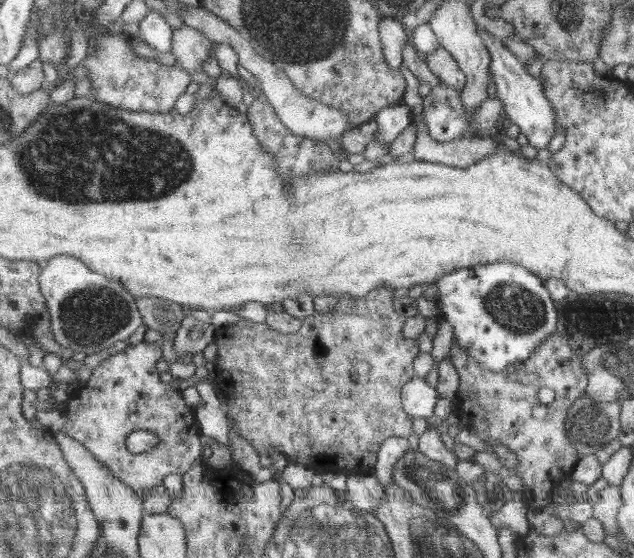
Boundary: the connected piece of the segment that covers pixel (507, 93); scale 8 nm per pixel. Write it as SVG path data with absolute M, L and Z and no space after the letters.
M477 24L479 36L481 36L491 52L492 80L496 84L495 97L502 103L507 118L519 127L528 143L536 149L548 148L549 142L553 141L555 131L558 129L557 113L554 105L547 98L543 91L543 82L538 78L533 78L525 69L525 63L519 62L519 58L508 50L507 47L493 33L489 33L485 27Z

